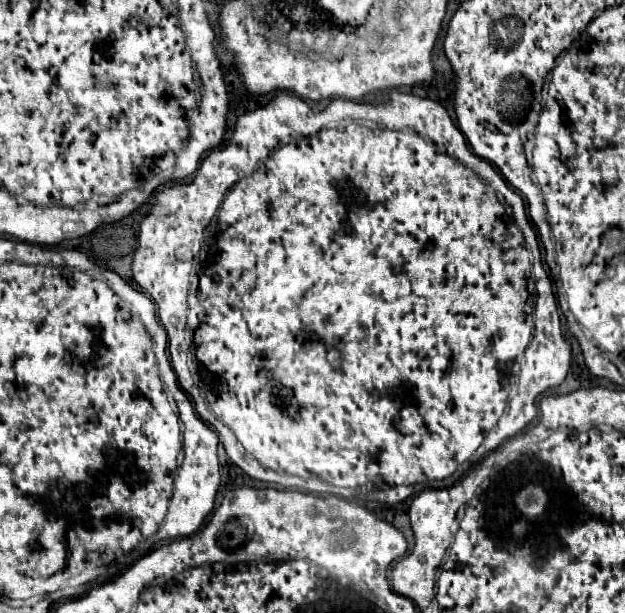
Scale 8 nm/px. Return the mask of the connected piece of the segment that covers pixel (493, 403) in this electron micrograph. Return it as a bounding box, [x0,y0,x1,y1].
[132,91,570,505]

